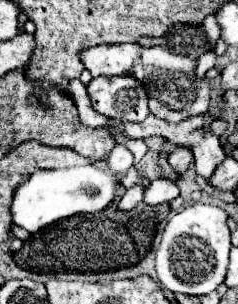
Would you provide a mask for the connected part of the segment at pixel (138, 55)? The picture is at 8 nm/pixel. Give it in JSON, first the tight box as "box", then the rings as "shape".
{"box":[79,44,209,122],"shape":[[[101,44],[83,50],[79,58],[93,78],[131,74],[145,82],[149,92],[149,110],[153,116],[165,122],[181,122],[183,118],[199,116],[209,110],[209,84],[193,74],[197,62],[187,56],[171,54],[167,48],[143,48],[137,44]]]}

